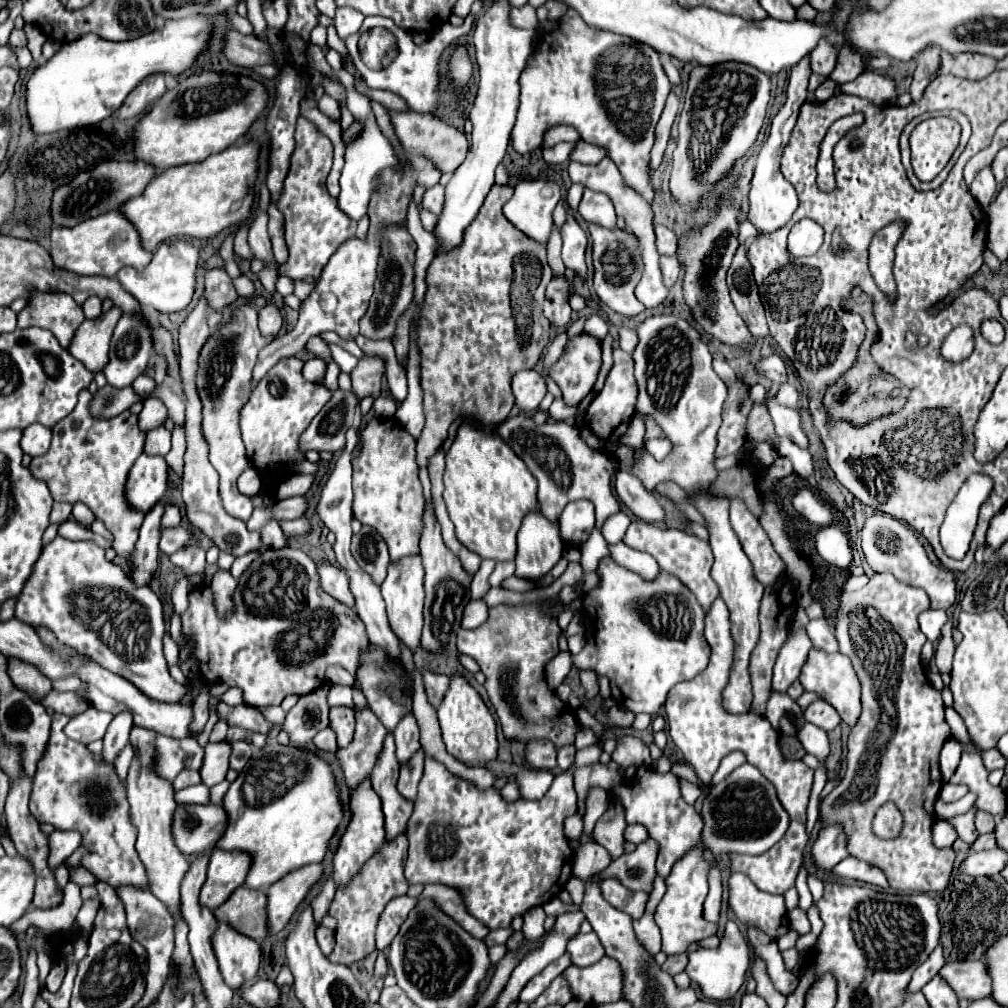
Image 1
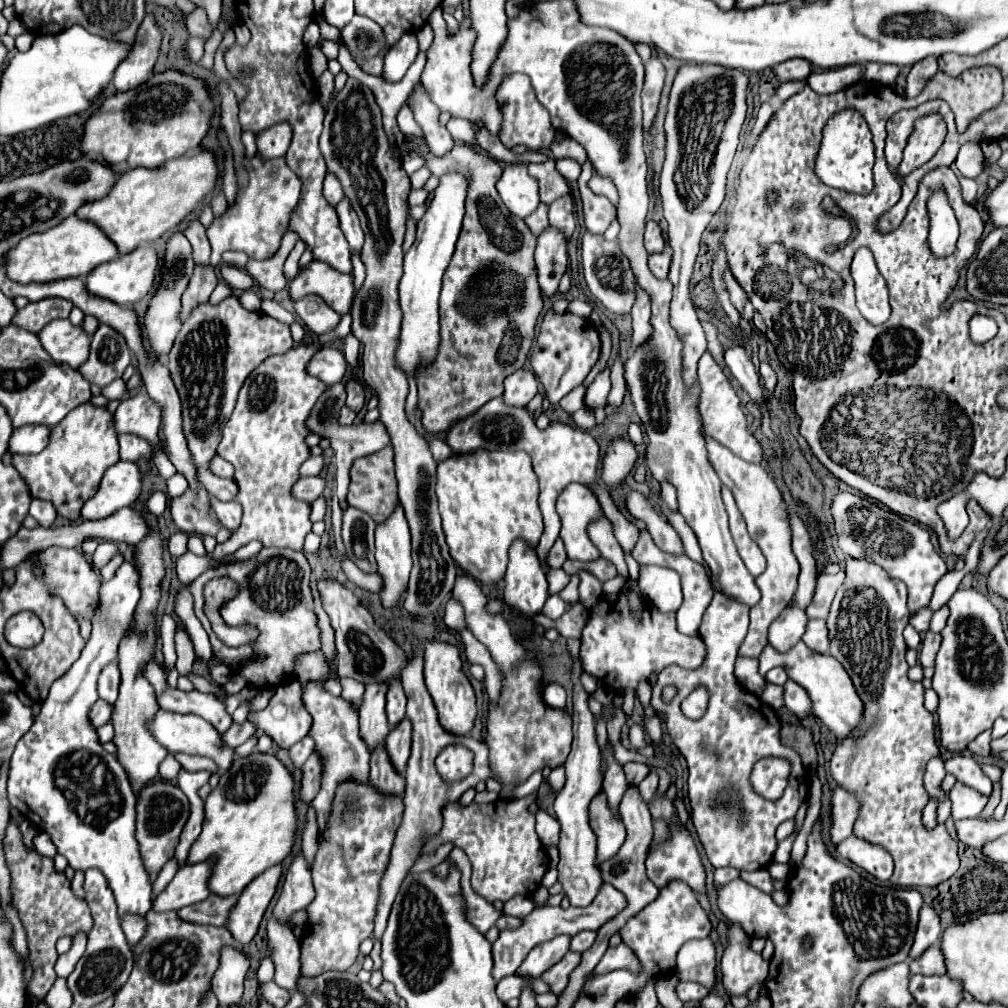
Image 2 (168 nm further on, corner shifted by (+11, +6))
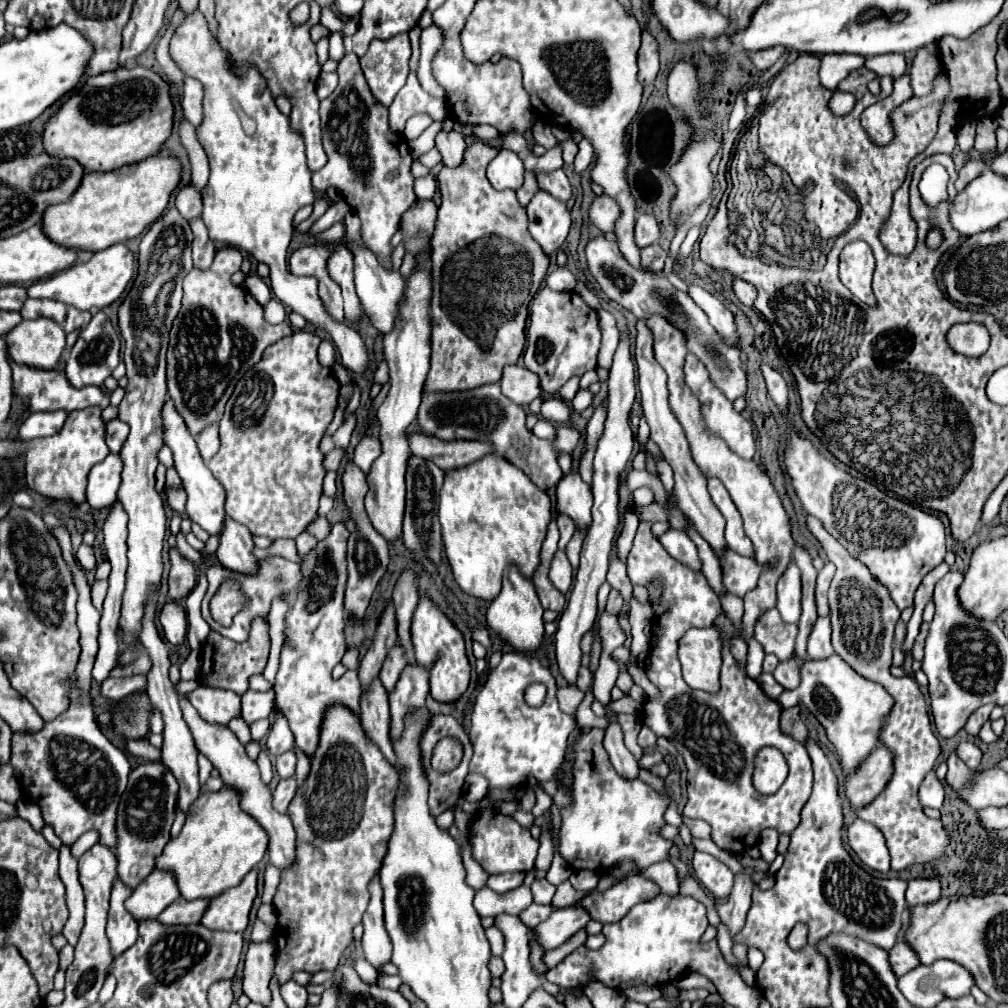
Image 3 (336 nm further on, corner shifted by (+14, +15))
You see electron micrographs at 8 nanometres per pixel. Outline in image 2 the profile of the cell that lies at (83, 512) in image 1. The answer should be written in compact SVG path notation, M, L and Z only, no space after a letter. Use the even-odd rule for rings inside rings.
M119 461L109 467L99 483L99 491L83 505L83 519L103 519L121 507L129 507L141 493L141 475L137 463Z

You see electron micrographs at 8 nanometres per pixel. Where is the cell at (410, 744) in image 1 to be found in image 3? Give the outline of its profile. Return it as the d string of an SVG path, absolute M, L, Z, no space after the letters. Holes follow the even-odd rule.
M396 644L390 650L390 654L388 654L388 658L386 658L384 666L382 666L382 672L380 672L380 682L382 682L382 686L386 688L388 694L396 688L396 682L400 680L400 674L402 674L404 668L406 668L404 650L400 648L400 644Z

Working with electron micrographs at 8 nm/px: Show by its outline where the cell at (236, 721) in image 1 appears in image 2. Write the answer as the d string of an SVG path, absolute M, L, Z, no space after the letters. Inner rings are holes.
M289 679L277 687L263 711L249 715L249 719L283 749L291 749L291 745L301 741L311 729L311 715L303 707L299 695L301 683Z

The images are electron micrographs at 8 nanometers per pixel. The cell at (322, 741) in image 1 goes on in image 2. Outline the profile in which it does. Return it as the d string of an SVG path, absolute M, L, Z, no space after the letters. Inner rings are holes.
M305 737L305 739L301 739L297 745L293 745L293 747L289 749L289 757L291 757L295 769L301 769L301 767L303 767L303 763L307 761L307 757L313 753L313 745L315 745L313 739Z

